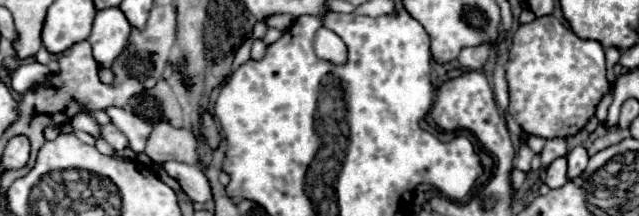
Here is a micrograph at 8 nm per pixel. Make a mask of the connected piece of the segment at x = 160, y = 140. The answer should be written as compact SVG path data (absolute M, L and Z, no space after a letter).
M161 121L153 127L147 145L145 145L145 155L157 163L163 165L165 161L179 161L187 165L197 163L197 153L195 153L197 141L189 129L175 129L167 121Z

